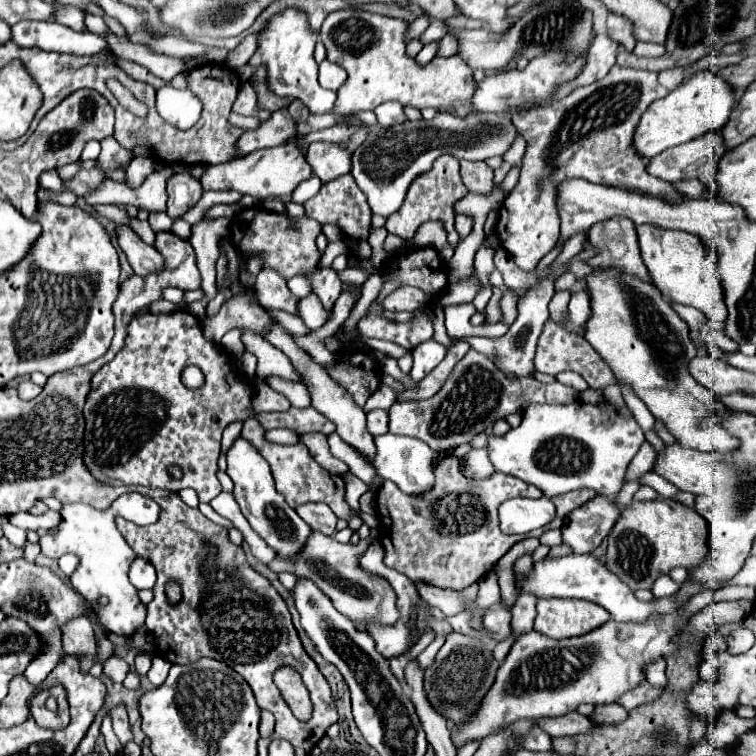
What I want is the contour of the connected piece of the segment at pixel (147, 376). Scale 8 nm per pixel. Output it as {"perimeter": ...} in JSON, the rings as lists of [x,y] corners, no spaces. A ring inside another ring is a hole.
{"perimeter":[[[181,310],[171,314],[145,314],[135,318],[127,326],[127,342],[119,354],[99,370],[91,380],[91,392],[83,406],[85,416],[85,434],[83,434],[83,462],[87,470],[103,484],[121,486],[121,484],[139,484],[149,488],[163,488],[179,492],[181,488],[193,488],[199,496],[199,502],[211,502],[219,492],[221,484],[215,476],[217,456],[223,428],[233,420],[245,420],[255,416],[267,430],[288,428],[297,432],[298,437],[305,432],[335,432],[335,424],[325,418],[315,408],[291,408],[282,413],[253,414],[249,410],[251,386],[245,380],[239,380],[237,366],[229,360],[225,350],[207,342],[201,334],[201,324],[193,314]],[[187,364],[195,364],[205,374],[205,384],[199,390],[187,390],[181,384],[181,370]],[[171,466],[183,470],[183,478],[175,480],[169,472]]]}

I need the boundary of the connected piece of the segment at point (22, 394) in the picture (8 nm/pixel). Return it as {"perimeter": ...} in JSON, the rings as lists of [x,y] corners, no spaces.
{"perimeter":[[[25,380],[25,382],[21,382],[19,386],[17,386],[17,392],[19,392],[19,398],[21,400],[33,400],[35,396],[39,396],[41,394],[41,386],[37,386],[37,384],[33,384],[31,380]]]}

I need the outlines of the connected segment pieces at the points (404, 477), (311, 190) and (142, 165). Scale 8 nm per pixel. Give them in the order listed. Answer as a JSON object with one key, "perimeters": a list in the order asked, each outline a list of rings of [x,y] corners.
{"perimeters":[[[[389,432],[379,436],[379,438],[373,438],[373,440],[375,440],[375,448],[377,448],[373,466],[375,466],[379,476],[393,480],[407,494],[423,494],[431,488],[433,468],[437,464],[437,454],[425,442],[419,442],[417,438],[395,436]]],[[[311,176],[311,178],[305,180],[299,188],[295,188],[295,194],[291,196],[291,202],[303,204],[305,200],[313,198],[313,196],[319,192],[319,186],[321,186],[321,184],[323,184],[323,182],[321,182],[317,176]]],[[[133,158],[133,162],[125,170],[125,186],[137,188],[143,184],[143,180],[153,172],[153,158]]]]}

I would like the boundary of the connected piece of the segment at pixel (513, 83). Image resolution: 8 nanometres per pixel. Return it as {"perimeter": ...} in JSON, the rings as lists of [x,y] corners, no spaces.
{"perimeter":[[[543,54],[533,58],[525,70],[509,70],[505,74],[497,74],[497,76],[487,76],[483,82],[477,84],[475,96],[473,96],[473,106],[479,112],[495,112],[501,114],[507,108],[513,106],[521,106],[525,102],[537,102],[537,100],[545,100],[551,96],[553,88],[561,82],[573,80],[581,68],[583,68],[583,56],[579,56],[575,62],[571,62],[569,66],[563,62],[563,54]]]}

